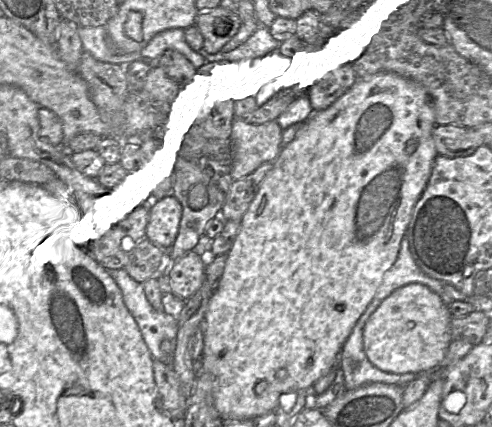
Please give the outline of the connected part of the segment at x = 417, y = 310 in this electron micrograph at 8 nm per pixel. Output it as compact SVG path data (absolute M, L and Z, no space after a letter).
M409 283L395 288L367 320L363 329L363 348L369 361L389 373L430 373L447 353L452 315L440 296L428 286Z

